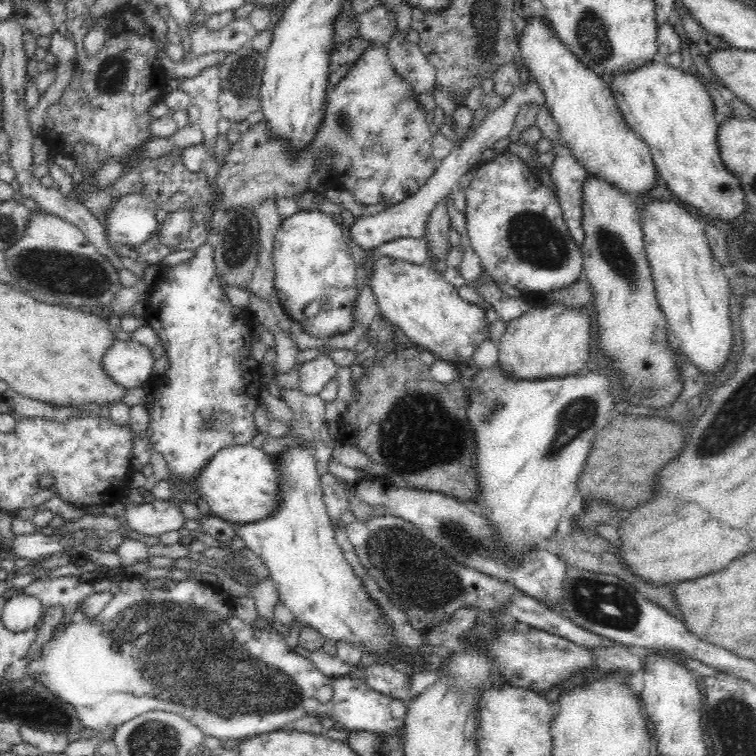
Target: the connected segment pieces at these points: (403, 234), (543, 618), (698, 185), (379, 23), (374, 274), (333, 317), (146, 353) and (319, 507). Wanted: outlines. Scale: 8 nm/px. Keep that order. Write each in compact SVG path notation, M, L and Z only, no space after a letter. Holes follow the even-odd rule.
M525 76L524 83L516 89L500 108L490 111L488 116L474 125L474 130L468 132L466 138L461 139L461 146L454 148L447 154L434 169L433 175L420 186L414 194L396 204L387 206L387 209L379 214L368 216L362 220L356 219L355 224L350 227L351 237L354 242L363 250L376 249L382 244L396 238L425 238L426 224L430 214L436 208L436 204L442 198L446 198L458 185L460 176L468 169L470 164L480 161L480 154L487 147L494 147L500 138L509 136L513 122L519 108L527 102L533 102L542 106L545 104L545 96L540 87L531 77Z
M372 516L370 520L356 520L344 527L358 562L365 568L366 574L377 582L377 589L385 594L387 600L391 600L390 604L397 606L397 609L407 616L406 622L414 630L425 632L426 628L440 624L460 608L479 608L482 612L492 611L492 615L504 614L530 628L545 630L586 648L614 643L550 610L539 600L523 594L512 583L458 562L402 517Z
M665 60L645 62L638 68L606 77L619 111L625 123L642 139L649 148L655 172L666 182L669 190L685 205L694 206L703 219L728 220L734 222L736 216L746 210L744 190L731 172L723 166L719 157L715 134L717 124L714 121L712 101L706 87L698 76L684 74Z
M379 4L358 18L358 34L369 43L387 44L396 28L395 20L395 12Z
M380 256L372 264L368 285L378 306L377 314L400 328L414 346L424 346L439 359L458 363L470 358L474 348L487 340L489 326L483 309L460 299L454 286L427 264L413 264Z
M302 210L282 219L280 227L274 236L273 260L276 274L275 286L279 291L280 304L294 321L305 325L305 332L310 335L331 337L339 332L345 333L354 328L350 312L356 298L356 262L345 243L344 234L333 215L325 214L320 210ZM312 302L328 304L332 302L332 312L316 312L306 315L306 309Z
M116 339L102 354L100 367L107 378L122 388L136 388L148 382L154 366L151 350L133 339Z
M313 440L286 445L277 456L274 456L278 488L280 488L277 505L268 516L253 523L246 523L240 528L236 527L235 530L244 539L247 548L262 559L269 577L276 585L279 600L290 609L298 621L314 627L324 638L330 640L360 643L364 651L386 650L394 640L392 626L384 614L375 608L373 600L363 589L360 579L353 573L336 542L335 527L327 515L323 500L321 485L323 476L316 467L318 460L316 460L316 451L312 447Z

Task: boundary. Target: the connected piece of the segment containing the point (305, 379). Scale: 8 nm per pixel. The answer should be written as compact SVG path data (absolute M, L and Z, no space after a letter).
M320 356L301 366L299 389L308 396L317 395L336 376L338 366L330 356Z

